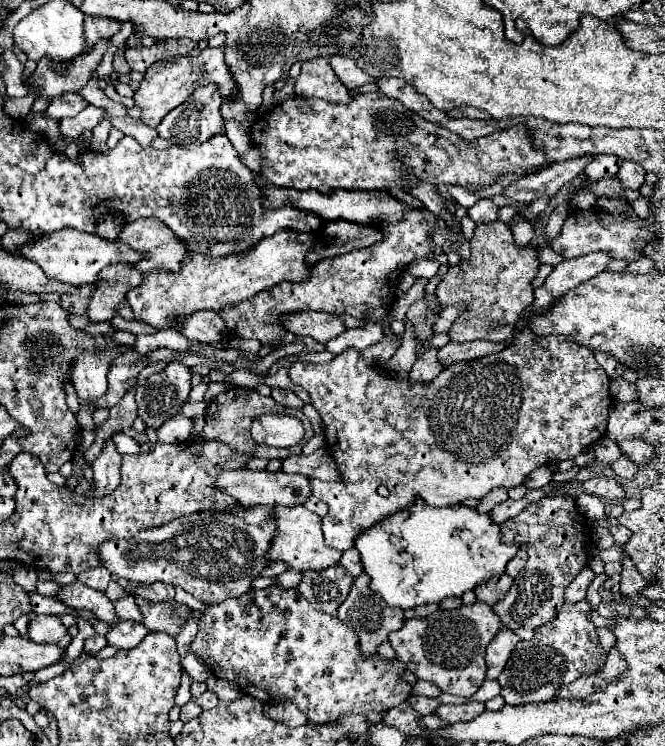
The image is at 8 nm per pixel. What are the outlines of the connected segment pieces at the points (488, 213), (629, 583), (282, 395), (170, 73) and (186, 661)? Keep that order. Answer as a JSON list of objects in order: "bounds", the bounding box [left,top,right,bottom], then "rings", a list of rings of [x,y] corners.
[{"bounds":[468,200,498,224],"rings":[[[478,200],[472,208],[468,208],[468,218],[476,224],[484,224],[484,222],[494,222],[496,220],[496,212],[498,206],[492,200]]]},{"bounds":[620,556,648,596],"rings":[[[626,556],[622,560],[622,580],[620,580],[620,592],[624,596],[638,596],[642,588],[648,584],[648,580],[638,572],[634,562]]]},{"bounds":[272,388,304,408],"rings":[[[272,388],[272,398],[276,402],[280,402],[282,406],[290,406],[290,408],[302,408],[304,402],[290,390],[284,390],[284,388]]]},{"bounds":[134,48,236,128],"rings":[[[206,48],[202,50],[198,56],[182,56],[182,58],[176,58],[176,62],[172,60],[164,60],[164,62],[156,62],[152,64],[140,86],[136,88],[134,92],[134,102],[138,108],[142,108],[142,118],[146,124],[152,122],[152,128],[156,128],[164,114],[168,114],[168,110],[180,106],[188,94],[196,88],[196,86],[204,86],[204,84],[210,84],[210,82],[216,82],[218,84],[218,90],[222,92],[222,98],[228,98],[234,94],[234,88],[236,84],[232,82],[232,76],[230,76],[230,70],[224,62],[224,48]]]},{"bounds":[182,654,210,682],"rings":[[[188,654],[182,658],[182,668],[190,674],[194,682],[206,682],[210,676],[210,668],[204,662],[200,662],[194,654]]]}]

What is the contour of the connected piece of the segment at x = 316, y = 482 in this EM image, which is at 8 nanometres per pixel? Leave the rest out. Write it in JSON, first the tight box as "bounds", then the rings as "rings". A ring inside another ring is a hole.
{"bounds":[290,252,614,552],"rings":[[[592,252],[560,262],[546,282],[534,290],[534,304],[516,324],[516,342],[512,346],[498,354],[456,362],[428,384],[412,378],[398,380],[382,366],[364,360],[356,348],[346,348],[326,364],[296,362],[290,366],[290,380],[310,394],[312,406],[324,422],[326,448],[332,450],[340,474],[340,482],[310,478],[312,494],[330,506],[330,512],[322,518],[326,546],[340,552],[350,550],[360,526],[372,526],[384,516],[410,506],[416,496],[422,496],[430,506],[452,506],[468,498],[484,498],[492,488],[516,488],[524,484],[528,474],[538,466],[574,460],[606,434],[608,410],[614,398],[608,388],[610,378],[600,370],[594,354],[564,336],[538,338],[526,324],[528,316],[542,312],[576,284],[604,272],[610,260],[612,256],[608,252]],[[380,484],[384,484],[388,492],[380,494]]]}

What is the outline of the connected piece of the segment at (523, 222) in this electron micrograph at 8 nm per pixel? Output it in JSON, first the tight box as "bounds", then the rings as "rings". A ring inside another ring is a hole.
{"bounds":[512,214,534,246],"rings":[[[516,214],[514,216],[514,220],[512,220],[512,232],[514,232],[514,238],[516,238],[516,244],[518,246],[528,244],[532,240],[532,236],[534,236],[532,224],[522,214]]]}

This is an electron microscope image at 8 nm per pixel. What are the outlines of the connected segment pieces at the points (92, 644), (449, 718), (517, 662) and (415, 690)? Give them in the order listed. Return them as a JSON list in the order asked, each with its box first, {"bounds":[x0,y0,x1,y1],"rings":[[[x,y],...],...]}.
[{"bounds":[84,636,106,654],"rings":[[[92,636],[92,638],[88,638],[88,640],[84,642],[84,652],[96,654],[96,652],[100,652],[104,646],[106,646],[106,638],[104,638],[104,636]]]},{"bounds":[434,700,484,724],"rings":[[[470,700],[466,704],[446,704],[446,706],[438,706],[434,710],[434,716],[438,716],[440,720],[454,724],[454,722],[468,722],[472,718],[476,718],[476,714],[480,714],[484,710],[482,702]]]},{"bounds":[498,600,606,704],"rings":[[[586,600],[576,604],[566,602],[552,622],[536,630],[536,636],[530,642],[520,640],[516,644],[502,674],[498,676],[506,704],[554,700],[562,686],[568,686],[576,678],[596,674],[604,668],[606,652],[600,646],[596,626],[586,616],[588,610],[590,606]]]},{"bounds":[412,680,440,698],"rings":[[[418,680],[416,684],[412,684],[412,694],[422,694],[422,696],[428,696],[428,698],[438,698],[440,696],[436,686],[432,686],[430,682],[424,682],[424,680]]]}]

